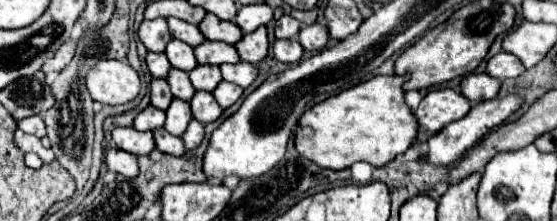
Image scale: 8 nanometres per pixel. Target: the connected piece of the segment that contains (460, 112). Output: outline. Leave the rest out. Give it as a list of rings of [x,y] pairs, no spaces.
[[[439,88],[427,92],[415,110],[415,118],[429,134],[439,132],[445,124],[463,118],[471,110],[471,102],[451,88]]]

